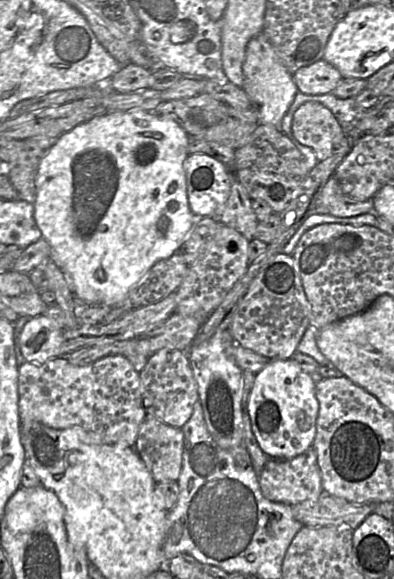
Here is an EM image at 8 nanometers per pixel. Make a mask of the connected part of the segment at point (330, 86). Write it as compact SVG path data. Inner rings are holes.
M320 59L297 70L293 79L299 92L306 95L323 95L332 93L344 78L337 68Z

